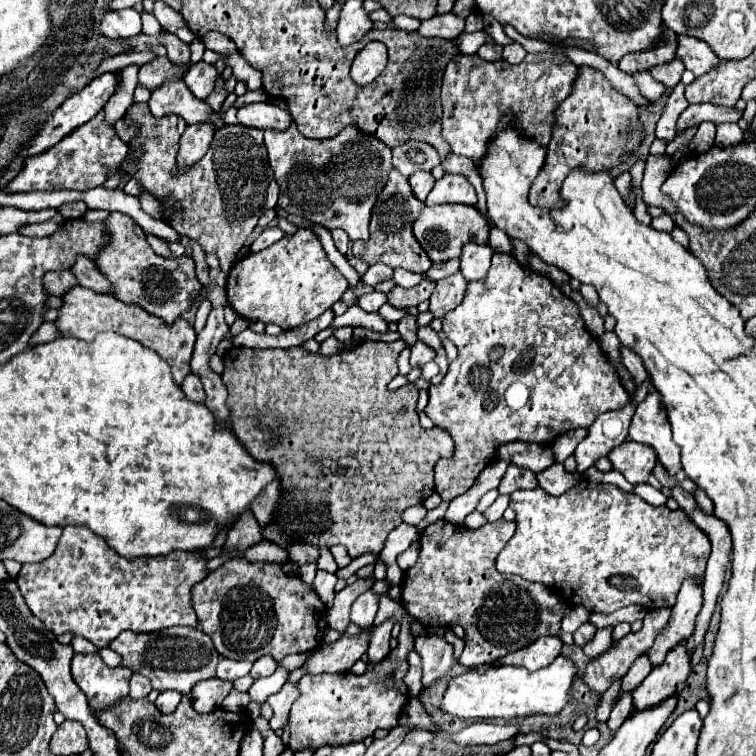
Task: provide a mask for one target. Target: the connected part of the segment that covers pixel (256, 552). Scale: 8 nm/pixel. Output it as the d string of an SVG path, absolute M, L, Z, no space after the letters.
M267 539L259 541L257 545L247 549L239 557L247 557L247 561L273 561L273 563L279 563L279 565L289 561L289 555L285 553L285 549L279 549L279 547L271 545L271 541L267 541Z

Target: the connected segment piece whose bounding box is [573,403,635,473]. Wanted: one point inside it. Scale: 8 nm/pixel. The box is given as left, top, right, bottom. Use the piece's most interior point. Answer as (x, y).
(609, 430)

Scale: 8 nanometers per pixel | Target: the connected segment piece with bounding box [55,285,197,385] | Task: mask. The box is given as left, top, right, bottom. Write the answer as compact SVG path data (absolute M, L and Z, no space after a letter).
M75 285L73 289L69 289L61 297L61 301L63 301L63 305L59 309L59 317L55 319L55 327L57 327L59 335L73 335L77 339L91 341L95 337L95 333L99 333L99 331L115 331L115 333L121 333L129 339L139 341L141 345L153 349L163 359L167 359L171 365L173 381L177 385L181 385L185 375L191 371L189 361L191 361L197 333L193 331L193 327L185 319L177 319L171 327L167 327L159 317L151 317L149 313L145 313L137 305L123 305L123 301L119 301L111 295L95 293L91 289L81 287L81 285Z

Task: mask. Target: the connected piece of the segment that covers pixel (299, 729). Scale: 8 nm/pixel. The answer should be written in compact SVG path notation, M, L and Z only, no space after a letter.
M405 615L401 623L401 630L397 638L398 645L389 651L379 663L367 661L367 671L363 675L353 673L339 673L339 675L303 675L297 681L297 689L301 695L291 707L289 715L289 749L291 751L305 751L305 749L319 749L325 743L339 745L349 741L363 741L365 737L373 735L377 729L393 729L401 717L409 701L409 691L403 681L405 673L409 671L407 655L413 651L413 635L409 633L411 617Z

